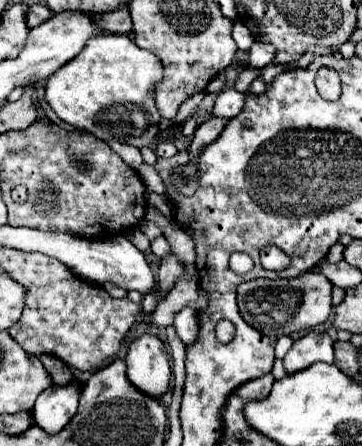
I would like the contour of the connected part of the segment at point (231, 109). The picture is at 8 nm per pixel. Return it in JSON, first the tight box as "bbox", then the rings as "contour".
{"bbox":[213,88,247,118],"contour":[[[227,88],[217,96],[217,102],[213,106],[213,116],[221,116],[221,118],[235,118],[245,104],[247,96],[237,92],[235,88]]]}

